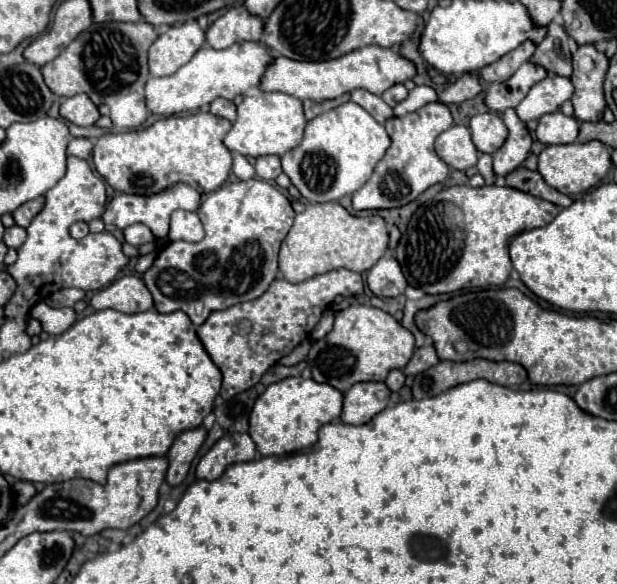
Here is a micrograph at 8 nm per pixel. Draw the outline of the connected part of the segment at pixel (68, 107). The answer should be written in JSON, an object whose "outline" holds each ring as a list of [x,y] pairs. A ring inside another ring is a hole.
{"outline":[[[83,93],[79,95],[73,95],[73,97],[67,97],[63,103],[61,103],[61,109],[59,109],[59,115],[75,125],[95,125],[95,121],[99,119],[99,111],[97,107],[91,103],[91,99]]]}

